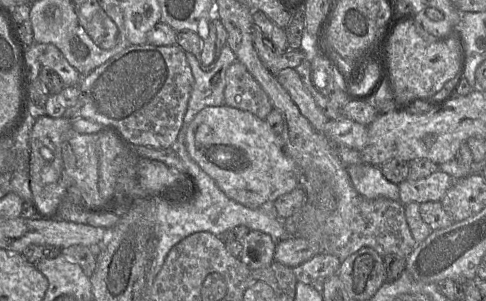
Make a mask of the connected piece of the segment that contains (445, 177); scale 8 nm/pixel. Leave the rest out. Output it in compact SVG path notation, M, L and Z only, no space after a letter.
M440 169L423 179L403 181L399 184L400 202L404 206L411 202L441 202L452 184L453 178Z

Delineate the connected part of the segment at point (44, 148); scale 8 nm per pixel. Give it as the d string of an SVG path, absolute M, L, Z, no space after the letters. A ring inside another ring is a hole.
M48 115L36 119L29 137L29 182L33 204L40 216L53 217L67 194L78 203L78 192L89 193L97 205L102 203L98 191L97 140L100 134L81 134L71 128L66 117L52 118ZM69 178L75 178L75 188L69 188Z

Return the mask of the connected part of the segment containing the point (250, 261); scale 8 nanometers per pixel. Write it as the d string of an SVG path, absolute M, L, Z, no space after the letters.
M250 230L243 238L241 261L251 269L265 268L275 261L277 242L268 234Z

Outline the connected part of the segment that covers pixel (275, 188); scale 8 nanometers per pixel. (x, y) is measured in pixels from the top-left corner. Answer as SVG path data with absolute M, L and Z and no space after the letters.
M223 106L202 109L189 124L185 144L190 157L205 171L231 199L249 208L270 207L280 196L302 186L302 172L294 160L284 152L280 135L248 111Z

